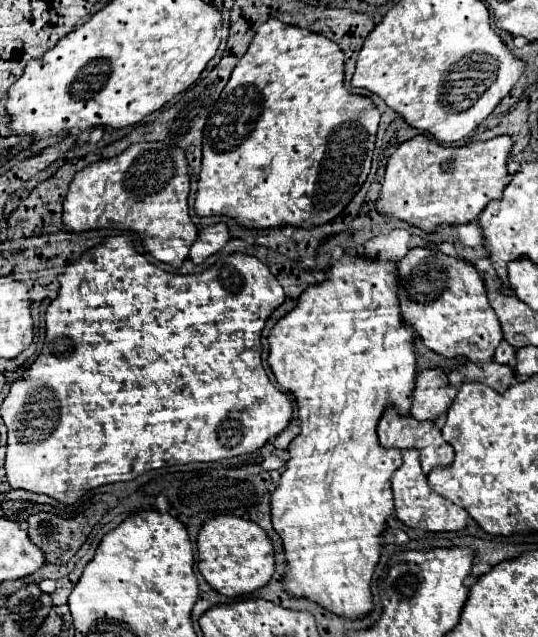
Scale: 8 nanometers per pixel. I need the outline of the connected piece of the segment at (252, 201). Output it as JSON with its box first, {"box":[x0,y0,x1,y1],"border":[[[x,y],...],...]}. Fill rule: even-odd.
{"box":[195,18,381,230],"border":[[[275,18],[267,20],[265,24],[259,26],[257,34],[253,36],[247,54],[233,68],[233,74],[227,86],[223,88],[217,104],[213,106],[207,118],[205,140],[203,140],[203,164],[199,172],[199,190],[197,190],[197,200],[195,200],[197,216],[201,218],[203,216],[229,216],[239,226],[249,228],[249,230],[265,230],[265,228],[281,228],[281,226],[313,228],[313,226],[321,226],[321,224],[335,220],[337,216],[343,214],[347,204],[353,200],[353,196],[359,192],[359,188],[367,180],[367,174],[371,170],[371,160],[373,160],[379,118],[381,118],[381,112],[371,102],[371,98],[349,94],[347,88],[343,86],[343,52],[335,42],[331,42],[329,38],[321,34],[283,24]]]}

